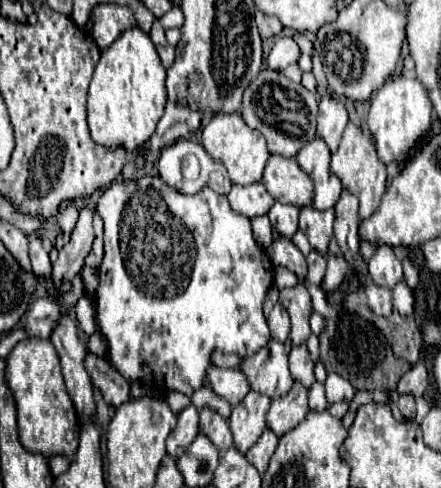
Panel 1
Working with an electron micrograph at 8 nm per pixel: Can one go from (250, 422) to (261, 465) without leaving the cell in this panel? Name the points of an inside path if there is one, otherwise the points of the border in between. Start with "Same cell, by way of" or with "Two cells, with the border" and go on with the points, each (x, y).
Two cells, with the border (245, 454), (258, 441), (264, 429), (267, 428)

